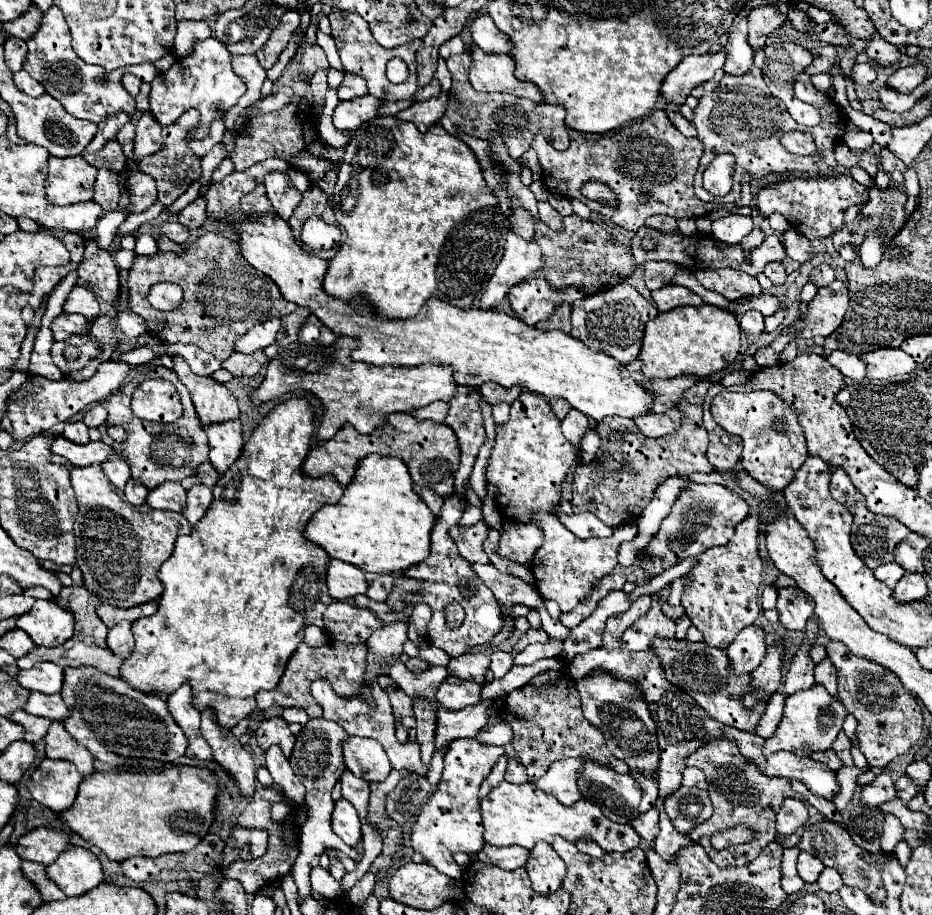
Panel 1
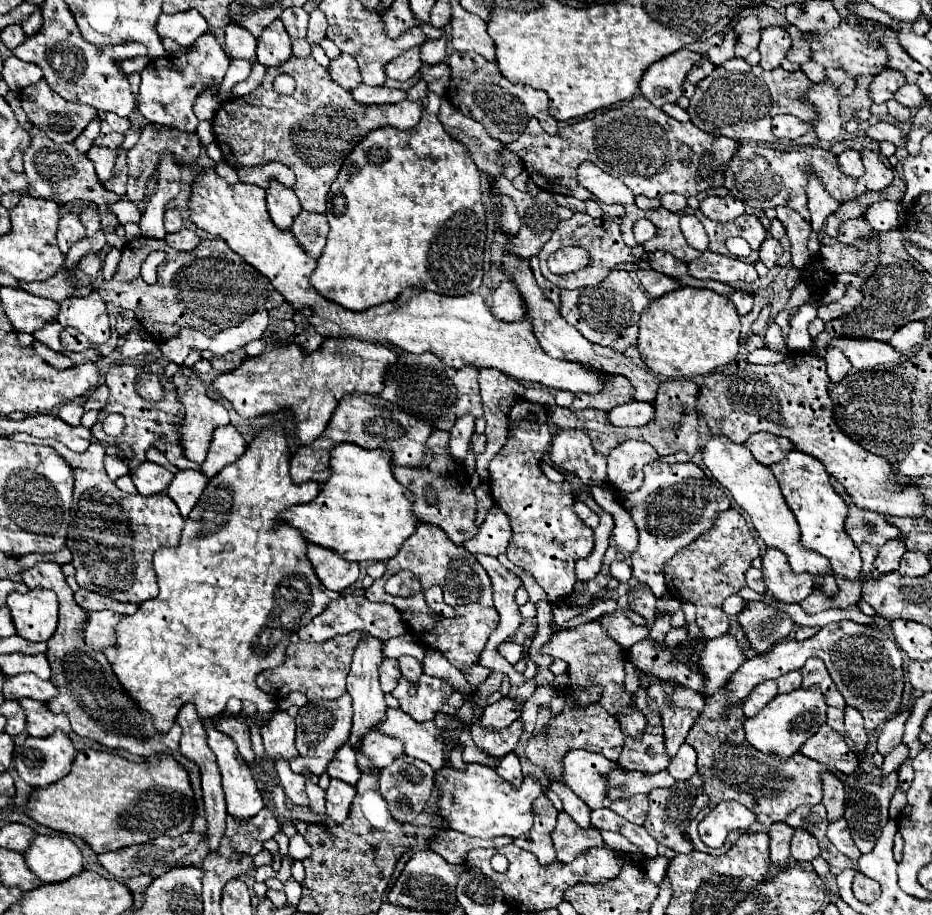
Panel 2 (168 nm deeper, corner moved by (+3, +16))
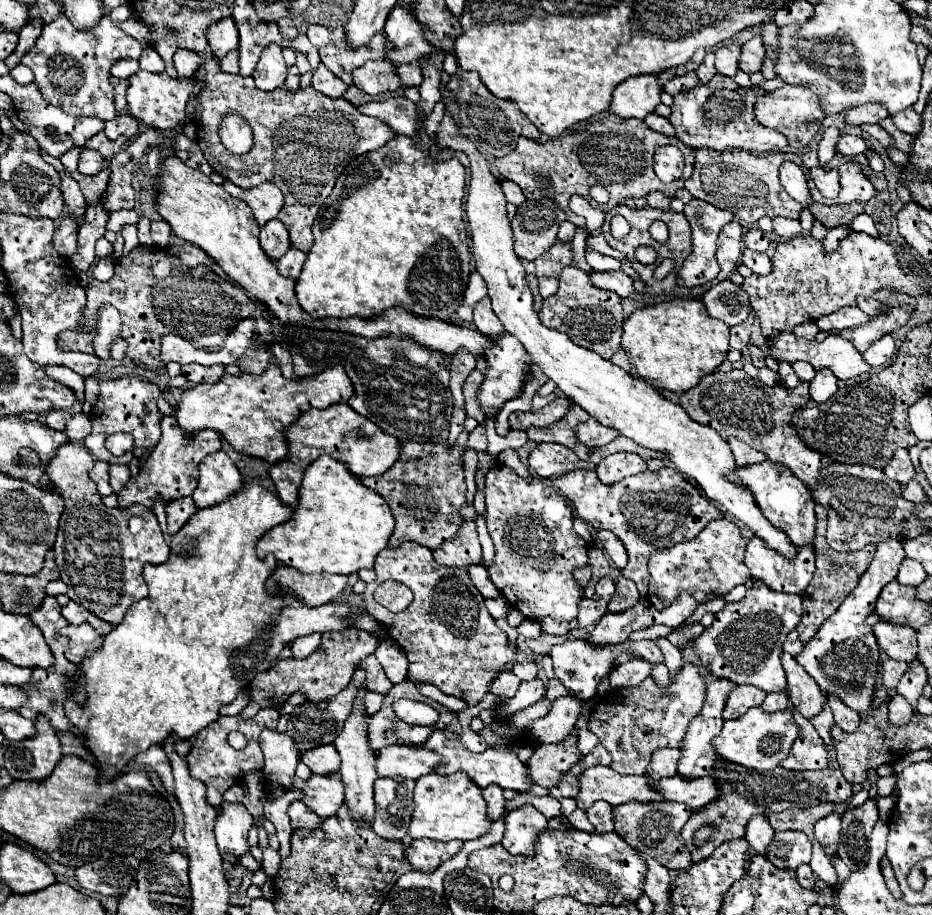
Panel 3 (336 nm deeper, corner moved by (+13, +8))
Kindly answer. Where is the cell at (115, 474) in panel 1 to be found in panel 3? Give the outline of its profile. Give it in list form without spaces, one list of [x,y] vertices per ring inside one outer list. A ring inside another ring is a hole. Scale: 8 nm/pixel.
[[[96,460],[94,468],[90,470],[90,478],[96,482],[100,496],[108,496],[108,494],[112,494],[112,486],[108,484],[108,468],[110,468],[110,462]]]

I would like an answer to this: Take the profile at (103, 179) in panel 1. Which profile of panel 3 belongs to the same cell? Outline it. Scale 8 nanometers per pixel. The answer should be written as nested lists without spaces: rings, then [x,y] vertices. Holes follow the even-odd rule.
[[[82,148],[80,160],[78,160],[78,172],[80,172],[80,174],[94,176],[94,174],[98,174],[102,168],[104,168],[104,158],[100,156],[100,152]]]

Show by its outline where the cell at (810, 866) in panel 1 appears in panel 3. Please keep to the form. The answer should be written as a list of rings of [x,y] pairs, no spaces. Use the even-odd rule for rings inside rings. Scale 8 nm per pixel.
[[[796,830],[790,832],[776,832],[772,844],[768,846],[766,858],[784,870],[796,870],[800,864],[808,864],[812,858],[812,844],[810,840]]]

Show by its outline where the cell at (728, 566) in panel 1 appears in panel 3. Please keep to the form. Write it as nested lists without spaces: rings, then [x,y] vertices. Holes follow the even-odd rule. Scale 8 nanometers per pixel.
[[[726,518],[712,520],[696,538],[684,544],[676,544],[672,548],[664,548],[650,556],[652,576],[648,586],[648,600],[652,602],[654,608],[664,610],[682,592],[696,598],[698,604],[726,596],[734,586],[744,584],[746,578],[750,578],[750,572],[744,566],[744,550],[746,542],[740,536],[738,526],[734,526]]]

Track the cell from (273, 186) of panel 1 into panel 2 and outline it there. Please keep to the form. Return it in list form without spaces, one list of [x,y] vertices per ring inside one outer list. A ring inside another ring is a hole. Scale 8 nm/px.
[[[272,182],[270,190],[266,190],[266,202],[268,202],[268,212],[272,222],[280,230],[290,230],[294,224],[294,218],[302,210],[298,198],[294,196],[294,190],[284,188],[278,182]]]

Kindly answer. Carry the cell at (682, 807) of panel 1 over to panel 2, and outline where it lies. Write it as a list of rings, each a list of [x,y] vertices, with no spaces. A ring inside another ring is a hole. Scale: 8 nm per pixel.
[[[678,782],[674,788],[656,788],[652,792],[648,792],[648,814],[644,820],[644,828],[646,832],[650,832],[650,836],[666,846],[668,850],[674,850],[678,854],[686,854],[690,850],[694,850],[694,846],[684,838],[688,824],[694,820],[694,816],[708,806],[708,794],[704,792],[704,788],[692,788],[686,782]]]

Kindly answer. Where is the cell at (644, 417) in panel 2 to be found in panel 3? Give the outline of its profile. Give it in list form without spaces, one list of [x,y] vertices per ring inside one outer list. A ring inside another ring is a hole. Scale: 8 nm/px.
[[[592,418],[588,422],[584,422],[584,424],[580,424],[580,428],[576,430],[576,434],[578,434],[578,440],[582,444],[588,444],[588,446],[594,446],[594,448],[604,446],[604,444],[608,444],[614,438],[620,436],[616,428],[604,426],[604,424],[600,424],[600,422],[592,420]]]

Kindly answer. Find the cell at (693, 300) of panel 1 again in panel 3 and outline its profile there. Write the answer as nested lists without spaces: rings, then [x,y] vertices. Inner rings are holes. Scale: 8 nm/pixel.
[[[616,270],[616,272],[594,272],[590,276],[590,280],[592,280],[592,284],[598,284],[598,288],[616,292],[620,298],[628,298],[628,296],[636,294],[634,280],[628,274],[624,274],[622,270]]]

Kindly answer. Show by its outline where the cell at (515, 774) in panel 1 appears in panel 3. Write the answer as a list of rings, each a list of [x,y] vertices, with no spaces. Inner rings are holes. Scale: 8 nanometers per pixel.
[[[490,784],[482,790],[484,800],[488,800],[488,814],[492,816],[492,820],[498,820],[504,814],[504,806],[506,806],[506,798],[504,798],[504,790],[498,784]]]

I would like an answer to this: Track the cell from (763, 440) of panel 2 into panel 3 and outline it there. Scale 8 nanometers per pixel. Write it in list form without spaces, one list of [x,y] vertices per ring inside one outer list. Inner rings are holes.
[[[730,438],[728,444],[730,444],[730,448],[732,448],[732,454],[734,454],[738,466],[750,466],[750,464],[756,464],[756,462],[764,462],[764,460],[768,460],[768,456],[766,456],[764,452],[754,450],[754,448],[750,448],[748,444],[744,444],[744,442],[736,440],[736,438]]]

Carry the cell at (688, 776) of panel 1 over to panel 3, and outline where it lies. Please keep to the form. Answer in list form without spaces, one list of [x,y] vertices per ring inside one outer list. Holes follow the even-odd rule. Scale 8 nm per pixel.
[[[666,748],[660,752],[654,752],[652,756],[652,764],[648,766],[648,776],[652,778],[666,778],[666,776],[674,776],[676,768],[678,768],[678,760],[680,760],[680,750],[678,748]]]

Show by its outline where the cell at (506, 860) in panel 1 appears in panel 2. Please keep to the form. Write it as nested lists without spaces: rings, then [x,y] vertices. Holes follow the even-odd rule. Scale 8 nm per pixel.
[[[438,830],[430,838],[428,848],[440,854],[450,864],[464,864],[464,856],[474,848],[500,848],[504,844],[510,844],[512,838],[502,836],[494,840],[482,840],[482,838],[470,838],[466,834],[454,832],[454,830]]]

